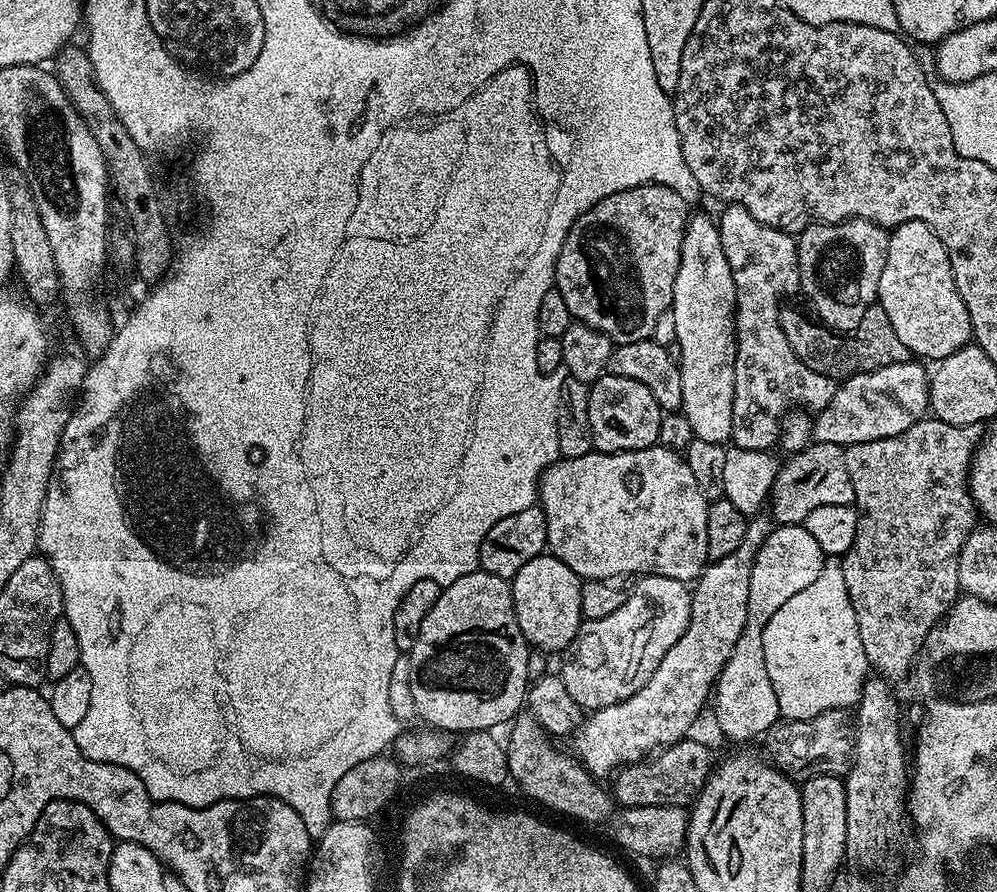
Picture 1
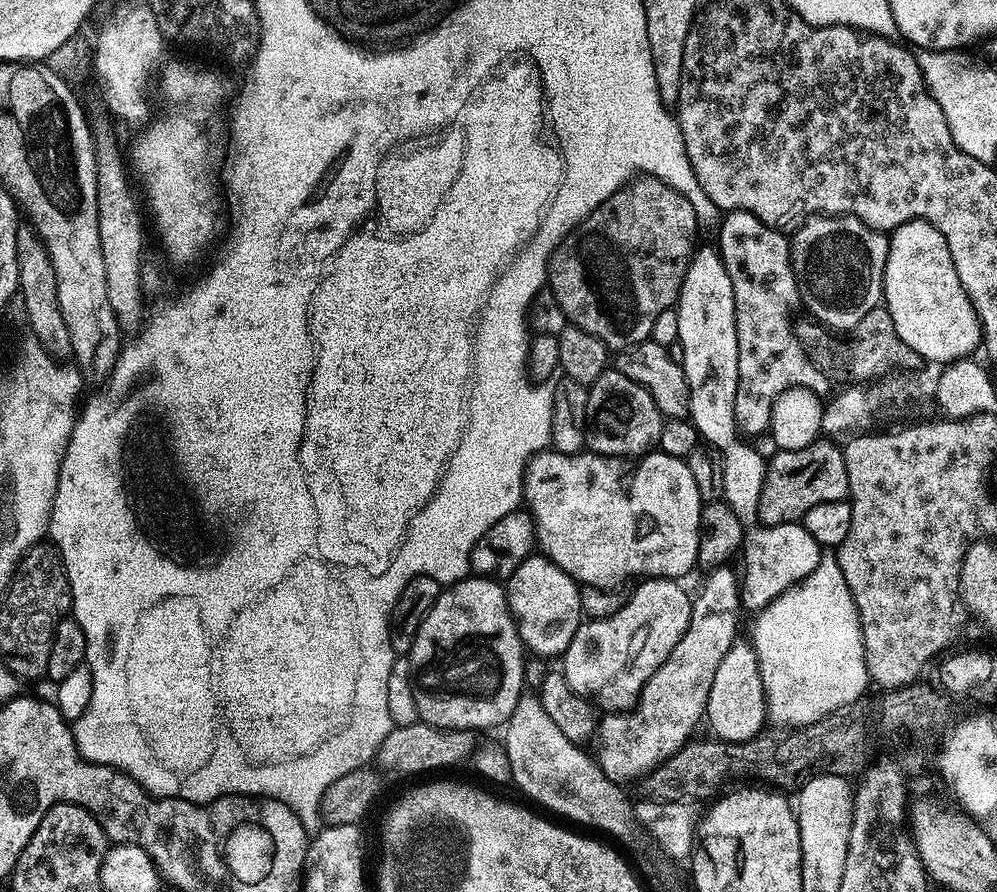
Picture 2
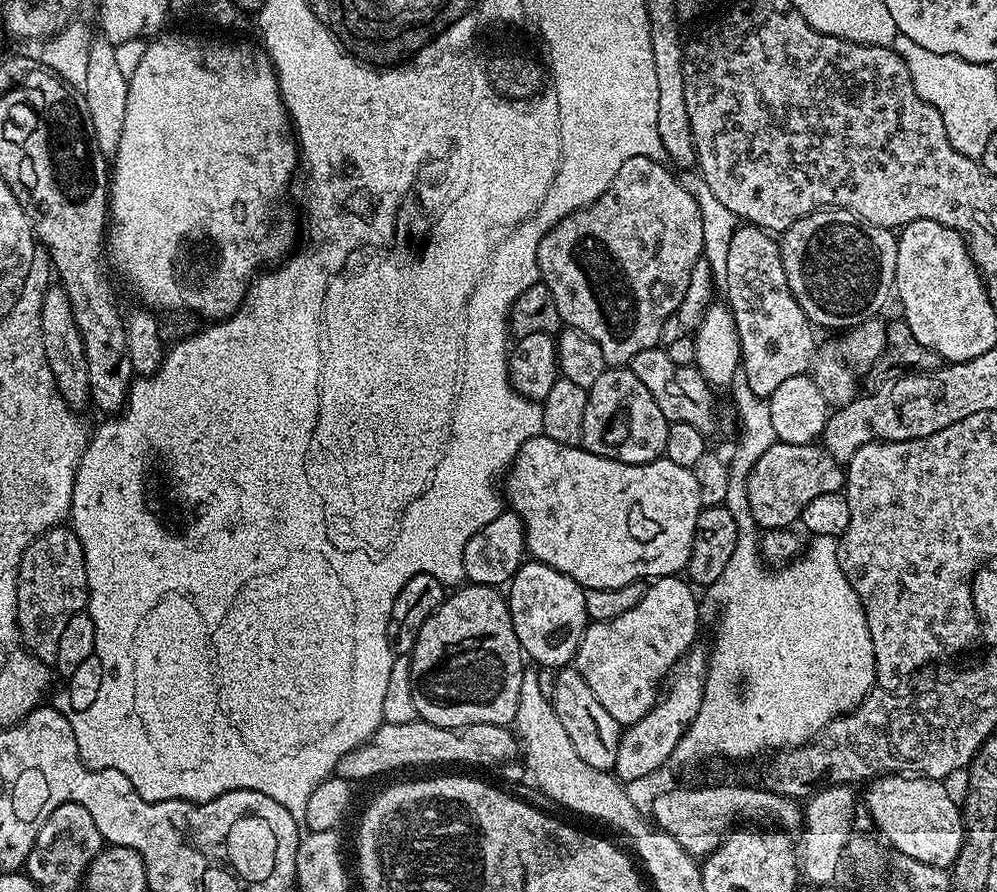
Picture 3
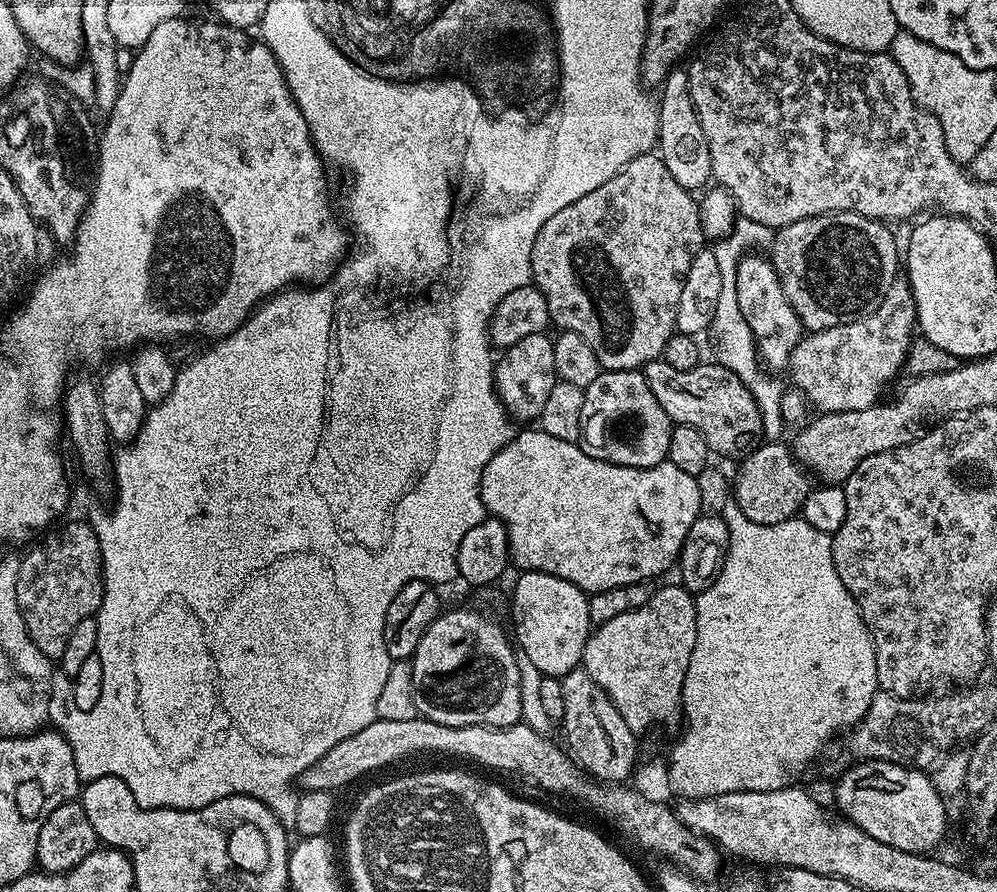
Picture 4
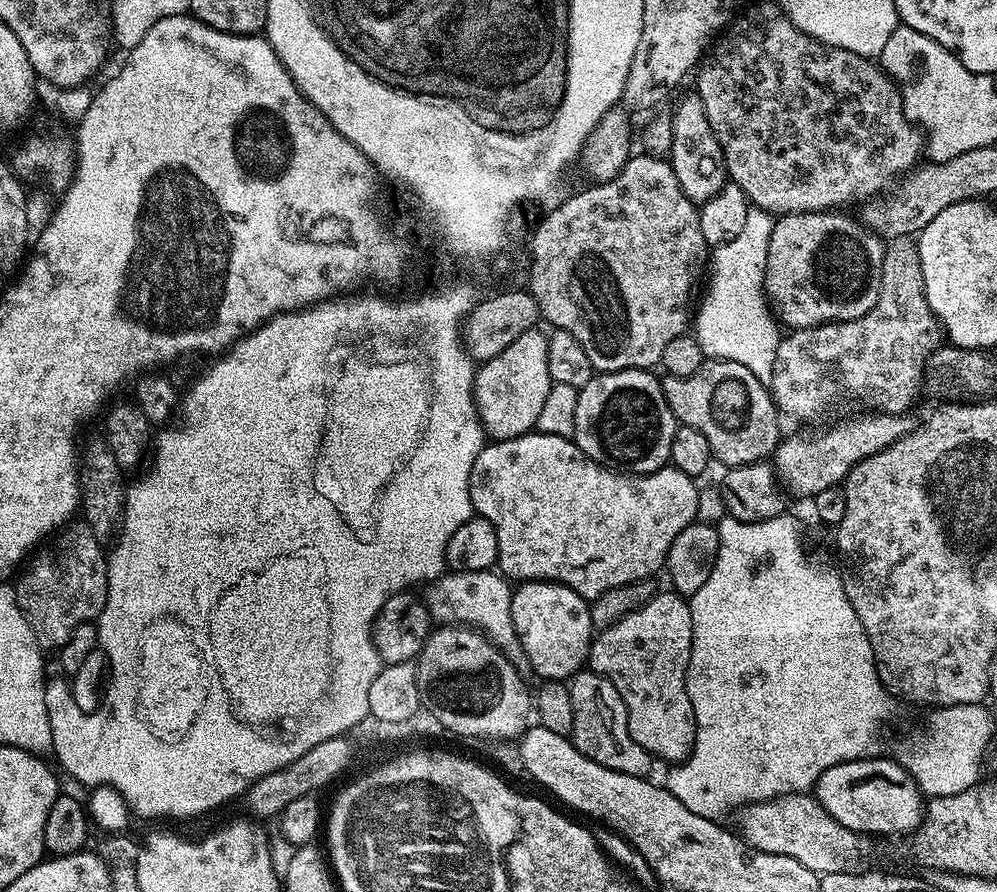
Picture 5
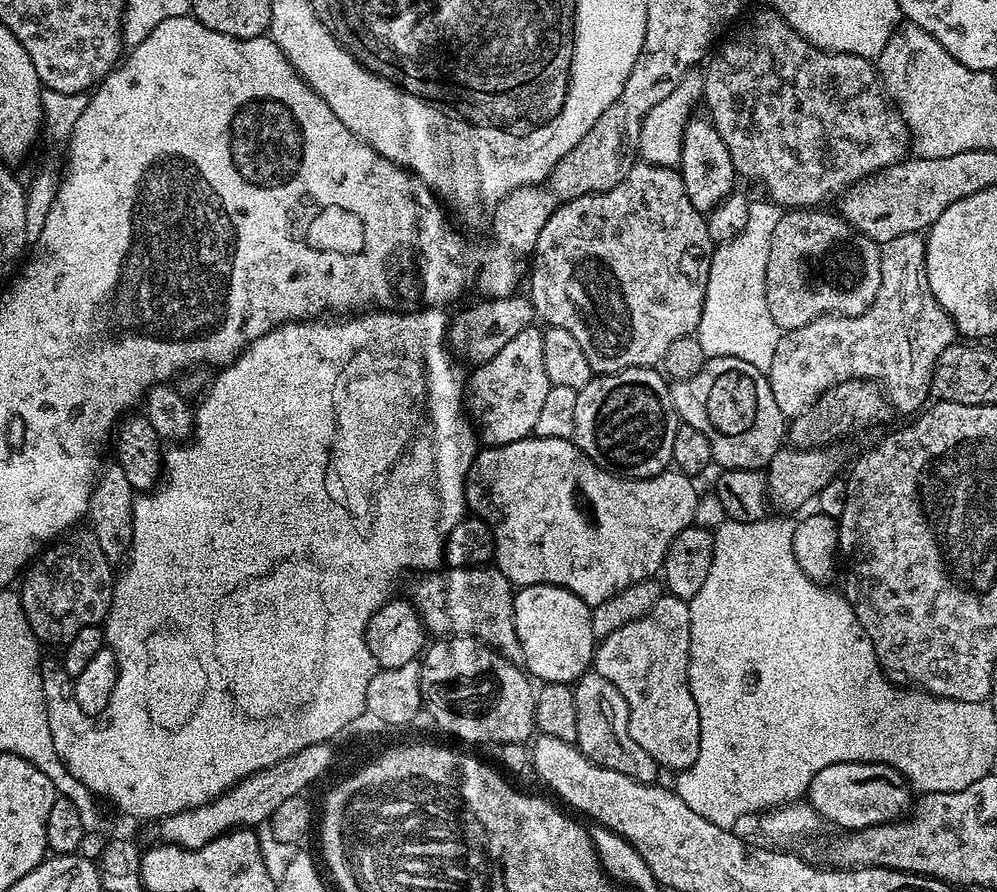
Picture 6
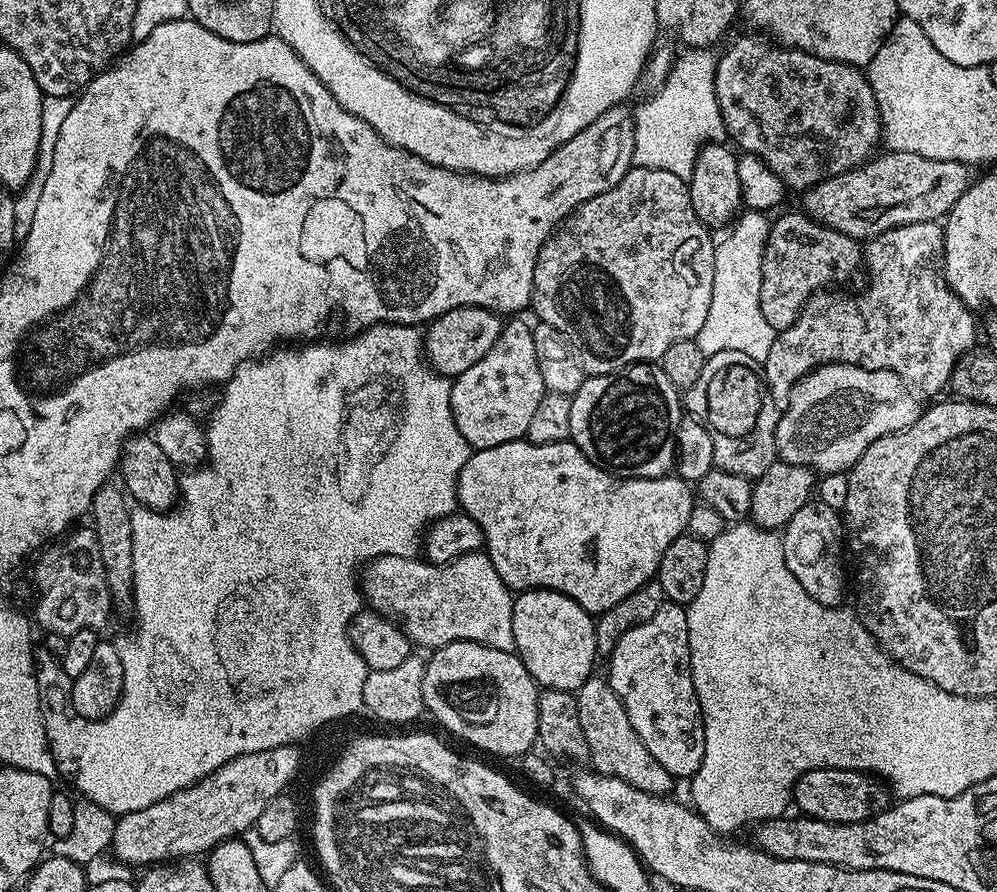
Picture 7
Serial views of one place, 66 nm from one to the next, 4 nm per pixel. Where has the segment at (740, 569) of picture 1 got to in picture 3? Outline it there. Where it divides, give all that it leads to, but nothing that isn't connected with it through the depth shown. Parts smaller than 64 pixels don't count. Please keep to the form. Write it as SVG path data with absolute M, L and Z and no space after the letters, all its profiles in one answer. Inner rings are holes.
M689 649L676 663L662 695L646 714L646 718L629 724L623 729L614 769L615 775L621 781L640 780L643 776L658 771L667 760L671 761L675 757L678 742L684 737L684 732L698 712L698 706L701 705L704 697L708 659L707 653L698 649Z

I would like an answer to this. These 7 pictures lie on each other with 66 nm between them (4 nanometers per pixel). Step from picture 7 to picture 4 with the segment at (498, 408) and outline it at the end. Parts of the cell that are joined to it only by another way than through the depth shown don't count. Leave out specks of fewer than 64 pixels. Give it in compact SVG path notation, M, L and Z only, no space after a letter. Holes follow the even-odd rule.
M539 332L530 334L530 338L522 338L522 342L514 342L514 346L503 349L504 356L495 361L496 396L504 404L505 410L513 421L535 421L542 414L542 406L546 406L546 397L554 390L557 382L554 370L554 346L551 335Z

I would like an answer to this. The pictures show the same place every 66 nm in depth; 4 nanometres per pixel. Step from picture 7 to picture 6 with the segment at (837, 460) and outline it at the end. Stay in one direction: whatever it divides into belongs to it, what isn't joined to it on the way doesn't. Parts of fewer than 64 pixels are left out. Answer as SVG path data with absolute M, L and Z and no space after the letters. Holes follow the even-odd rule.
M843 380L826 392L821 392L815 404L807 408L801 416L795 417L787 425L786 436L797 448L819 448L831 445L831 440L844 436L847 432L860 432L879 420L884 420L890 413L888 397L881 385L871 380Z

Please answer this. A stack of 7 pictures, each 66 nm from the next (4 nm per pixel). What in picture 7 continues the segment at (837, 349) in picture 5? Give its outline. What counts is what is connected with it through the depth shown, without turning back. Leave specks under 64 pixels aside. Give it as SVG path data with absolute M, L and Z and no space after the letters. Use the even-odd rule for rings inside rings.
M926 220L924 222L914 222L913 224L907 224L906 226L898 226L897 228L891 228L890 230L886 230L882 234L878 234L876 237L874 237L872 240L867 241L863 245L862 248L862 260L863 263L866 265L866 272L868 268L868 289L865 290L864 293L861 294L860 297L855 300L852 296L835 296L832 292L826 292L828 290L820 290L817 291L816 295L809 298L808 301L805 302L803 310L800 312L799 318L792 323L790 327L788 327L786 330L782 330L781 332L776 333L776 337L773 340L773 346L770 347L770 352L766 356L764 362L762 363L762 371L764 373L764 381L768 384L768 389L770 390L770 394L774 398L774 402L776 403L777 408L783 410L783 408L790 402L790 394L794 390L794 386L798 381L801 380L802 377L808 375L809 372L812 371L814 368L819 368L821 364L853 364L854 366L858 366L859 368L873 368L874 370L890 370L894 374L898 374L901 376L909 385L915 386L915 384L921 384L922 387L925 388L928 392L936 392L939 390L940 387L947 385L949 381L952 379L952 371L954 370L954 366L956 363L960 361L960 357L964 355L965 352L969 351L977 343L976 340L976 332L978 336L978 320L976 324L976 320L973 314L973 311L969 309L962 301L960 301L959 298L957 298L953 292L952 289L948 287L947 282L944 280L944 273L942 271L942 257L944 254L944 229L941 227L939 223L935 220Z

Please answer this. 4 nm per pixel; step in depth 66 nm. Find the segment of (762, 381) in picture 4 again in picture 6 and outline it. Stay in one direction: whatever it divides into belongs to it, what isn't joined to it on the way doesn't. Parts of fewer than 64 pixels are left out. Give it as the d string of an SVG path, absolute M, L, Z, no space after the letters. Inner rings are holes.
M766 198L759 199L750 201L744 230L713 249L702 318L694 334L705 357L736 357L766 372L782 335L766 303L766 262L770 256L770 238L786 210Z

